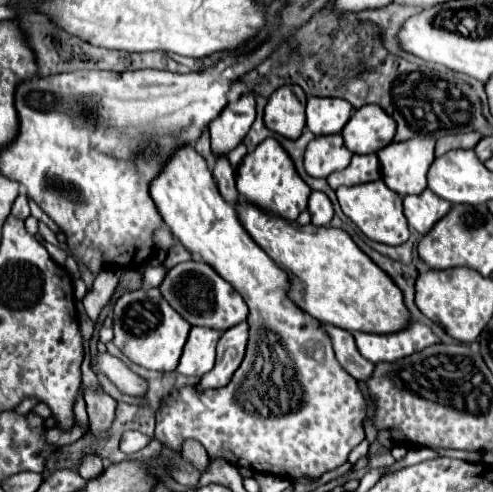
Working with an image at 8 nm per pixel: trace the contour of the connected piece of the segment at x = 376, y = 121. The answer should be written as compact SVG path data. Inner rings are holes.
M363 106L353 112L341 136L353 154L371 154L393 142L395 120L379 106Z

